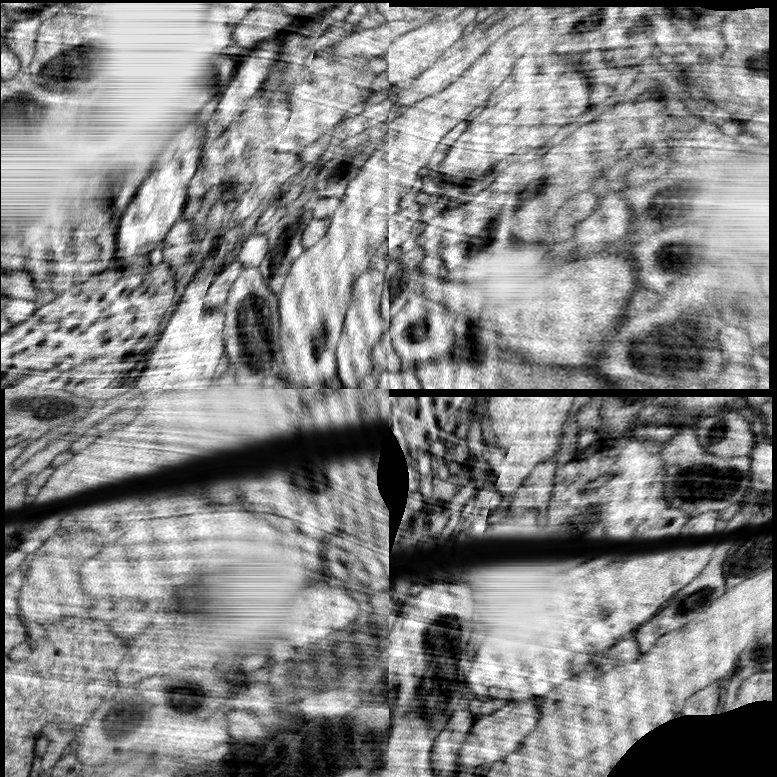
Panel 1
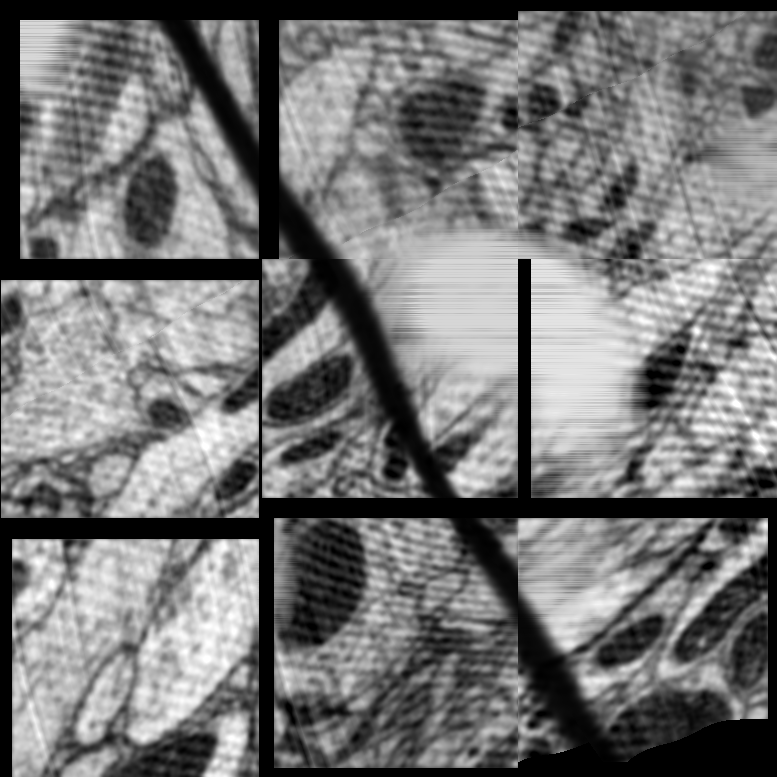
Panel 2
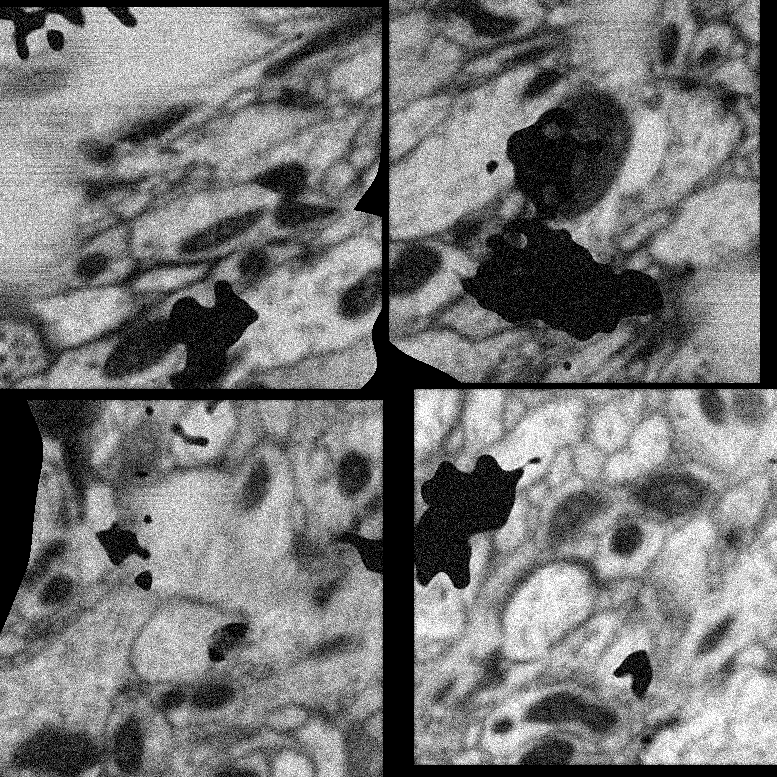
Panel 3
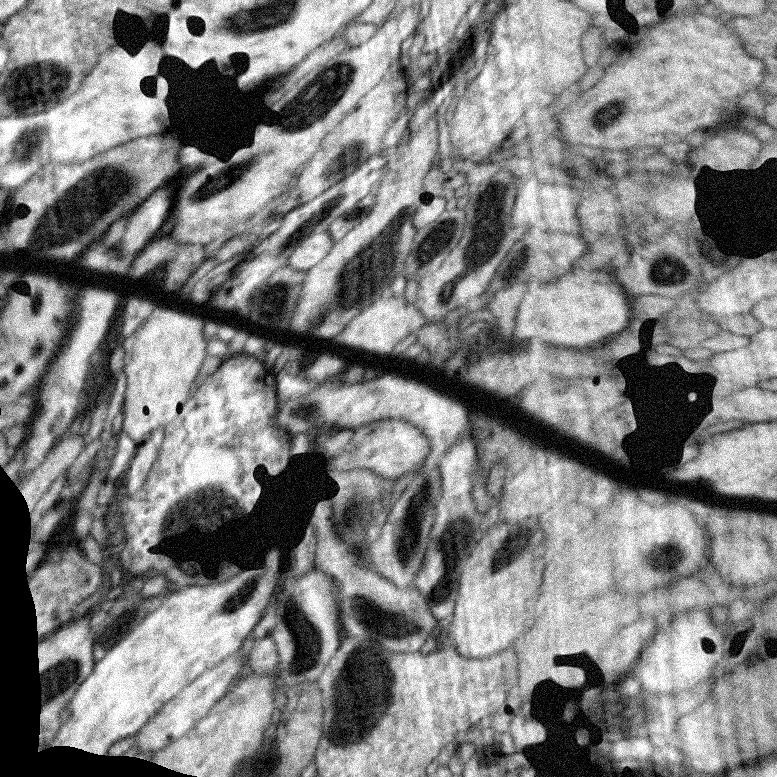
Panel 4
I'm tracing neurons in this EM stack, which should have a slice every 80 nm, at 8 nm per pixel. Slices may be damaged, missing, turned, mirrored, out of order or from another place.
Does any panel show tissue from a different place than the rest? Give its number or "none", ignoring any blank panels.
none

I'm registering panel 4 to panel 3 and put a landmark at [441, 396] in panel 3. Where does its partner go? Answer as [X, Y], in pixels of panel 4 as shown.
[775, 444]

